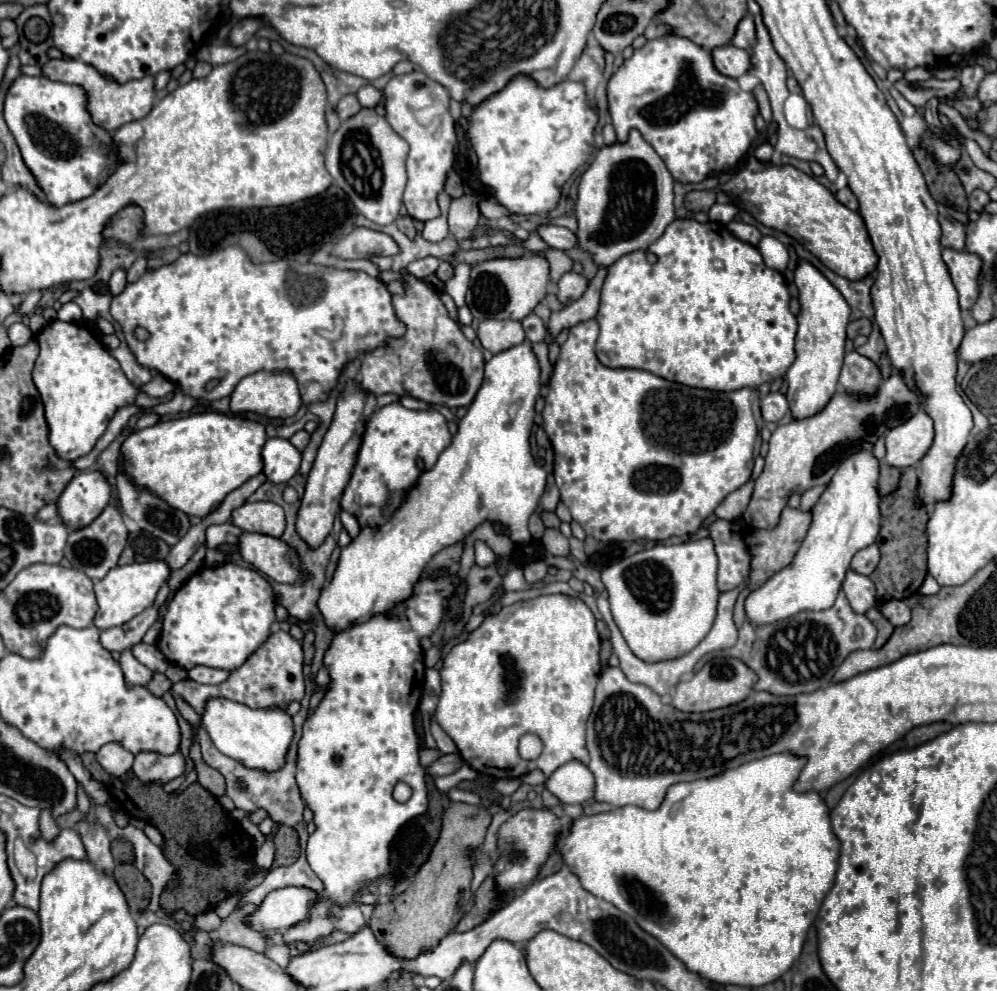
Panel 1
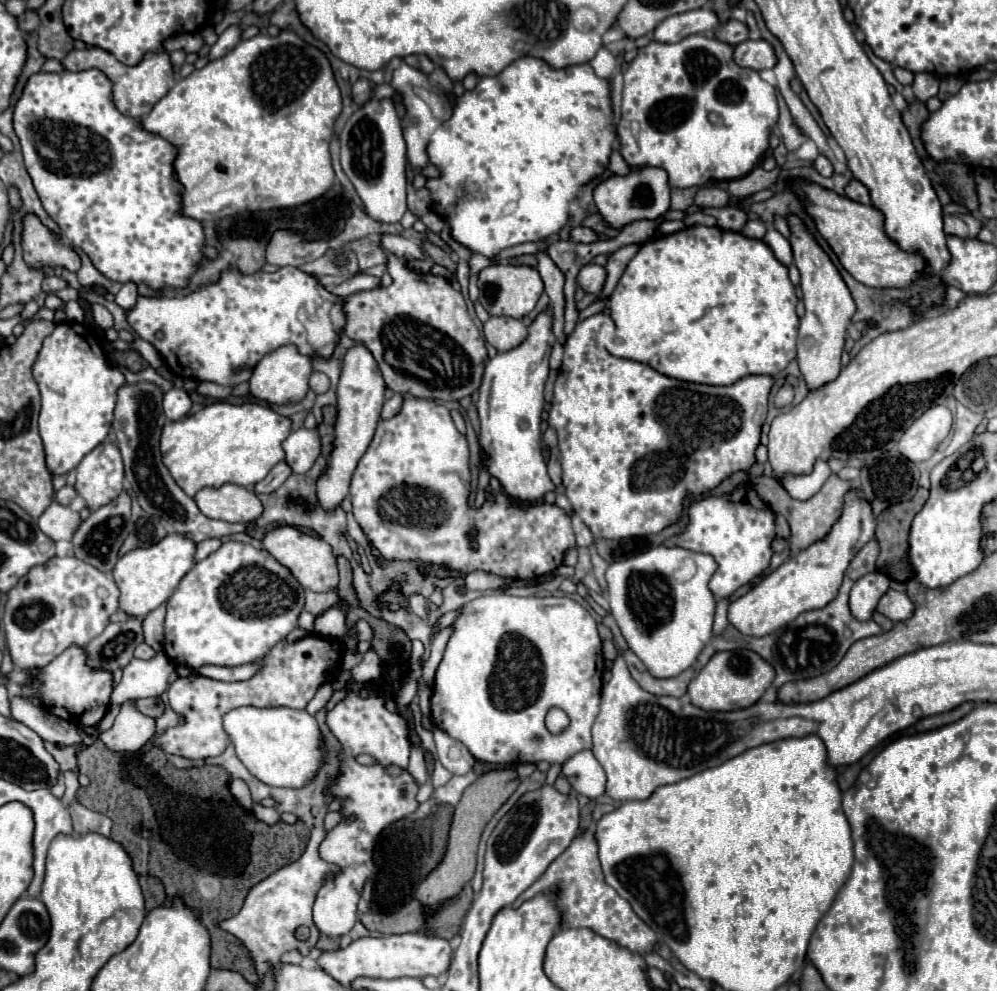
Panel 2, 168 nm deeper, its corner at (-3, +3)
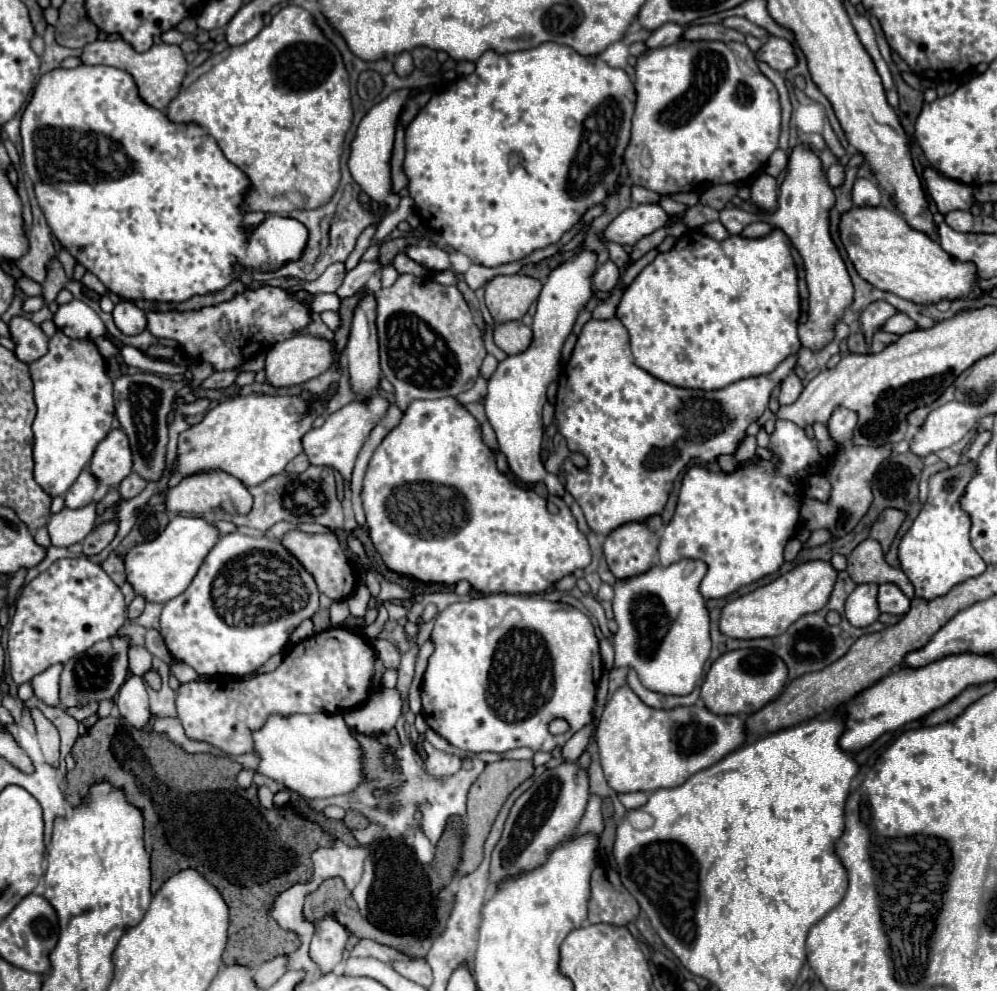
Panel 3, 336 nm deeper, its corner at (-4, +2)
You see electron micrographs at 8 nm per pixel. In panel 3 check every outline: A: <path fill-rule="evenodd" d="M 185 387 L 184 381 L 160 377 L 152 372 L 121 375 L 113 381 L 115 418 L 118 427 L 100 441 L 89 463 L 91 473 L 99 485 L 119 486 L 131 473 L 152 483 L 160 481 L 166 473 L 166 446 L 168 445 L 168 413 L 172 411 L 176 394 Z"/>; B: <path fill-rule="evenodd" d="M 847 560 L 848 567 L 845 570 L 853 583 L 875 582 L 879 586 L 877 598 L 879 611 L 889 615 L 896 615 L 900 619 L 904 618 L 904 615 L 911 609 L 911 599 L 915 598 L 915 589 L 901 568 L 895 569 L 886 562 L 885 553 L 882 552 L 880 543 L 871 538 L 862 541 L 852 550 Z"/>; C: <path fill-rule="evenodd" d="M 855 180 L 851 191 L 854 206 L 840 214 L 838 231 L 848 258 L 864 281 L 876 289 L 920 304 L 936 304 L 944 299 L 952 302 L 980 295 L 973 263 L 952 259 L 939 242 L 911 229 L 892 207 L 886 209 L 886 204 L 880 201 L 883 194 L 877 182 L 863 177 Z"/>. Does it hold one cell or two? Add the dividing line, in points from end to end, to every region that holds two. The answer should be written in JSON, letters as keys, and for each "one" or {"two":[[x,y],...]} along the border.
{"A":{"two":[[117,427],[127,438],[131,452],[131,469],[133,471]]},"B":{"two":[[878,585],[880,583],[892,582],[910,599]]},"C":{"two":[[883,204],[868,206],[854,206]]}}

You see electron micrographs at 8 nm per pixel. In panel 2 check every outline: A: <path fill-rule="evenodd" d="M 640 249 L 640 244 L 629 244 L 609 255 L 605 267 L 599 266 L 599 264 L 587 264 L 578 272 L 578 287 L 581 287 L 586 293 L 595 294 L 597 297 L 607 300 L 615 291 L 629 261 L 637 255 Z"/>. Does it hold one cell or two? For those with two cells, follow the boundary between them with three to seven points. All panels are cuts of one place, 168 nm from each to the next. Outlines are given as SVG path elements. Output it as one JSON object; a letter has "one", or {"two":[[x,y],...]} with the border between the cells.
{"A":{"two":[[604,267],[606,277],[602,289],[597,295]]}}

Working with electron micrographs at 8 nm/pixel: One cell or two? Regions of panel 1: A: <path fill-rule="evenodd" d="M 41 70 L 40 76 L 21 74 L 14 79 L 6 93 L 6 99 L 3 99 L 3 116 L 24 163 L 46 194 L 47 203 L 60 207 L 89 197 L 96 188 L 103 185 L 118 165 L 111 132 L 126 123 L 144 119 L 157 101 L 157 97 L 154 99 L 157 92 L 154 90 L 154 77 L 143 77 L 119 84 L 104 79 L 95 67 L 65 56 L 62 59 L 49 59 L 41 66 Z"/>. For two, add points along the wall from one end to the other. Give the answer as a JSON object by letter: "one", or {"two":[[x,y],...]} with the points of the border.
{"A":{"two":[[41,75],[51,80],[77,84],[85,92],[85,107],[91,120],[110,132]]}}

